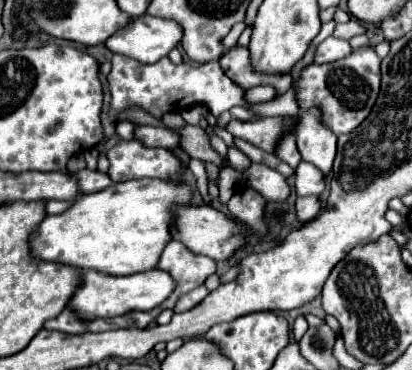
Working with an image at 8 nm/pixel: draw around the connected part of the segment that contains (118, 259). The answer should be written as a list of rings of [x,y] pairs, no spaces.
[[[155,178],[127,180],[123,184],[111,184],[101,192],[83,194],[65,212],[41,220],[29,238],[31,256],[113,276],[147,272],[157,266],[165,244],[171,240],[171,208],[179,202],[189,204],[191,196],[193,192],[187,184]]]

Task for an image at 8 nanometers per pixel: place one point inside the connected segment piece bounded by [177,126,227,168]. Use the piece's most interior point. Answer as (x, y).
(194, 141)

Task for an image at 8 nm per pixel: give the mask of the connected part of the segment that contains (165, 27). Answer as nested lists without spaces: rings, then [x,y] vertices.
[[[143,14],[133,18],[123,30],[117,30],[105,46],[113,54],[135,58],[137,62],[151,64],[167,56],[181,40],[183,32],[177,22]]]

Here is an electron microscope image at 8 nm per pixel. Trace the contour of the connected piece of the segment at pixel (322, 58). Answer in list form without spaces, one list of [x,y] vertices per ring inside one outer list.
[[[329,36],[327,40],[323,40],[317,46],[315,64],[331,64],[331,62],[337,62],[341,58],[347,58],[347,54],[351,54],[349,42],[347,40],[339,40],[335,36]]]

